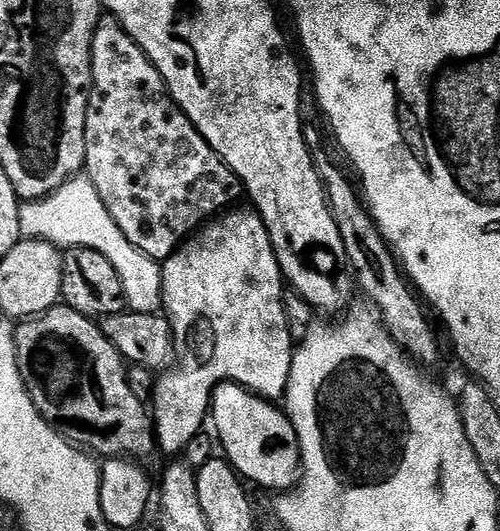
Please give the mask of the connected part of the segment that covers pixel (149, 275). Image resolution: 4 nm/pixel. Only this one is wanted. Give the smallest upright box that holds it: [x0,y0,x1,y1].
[25,176,163,312]

